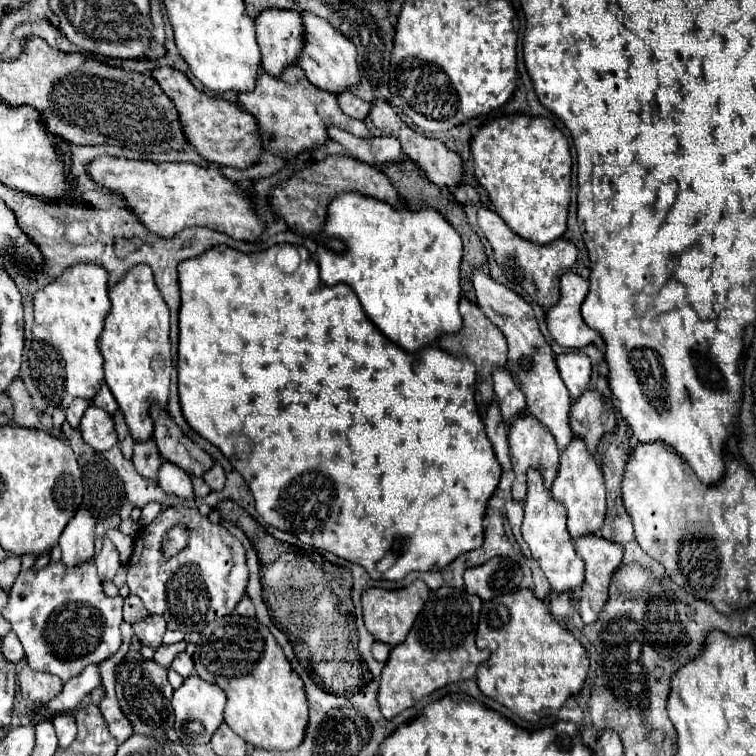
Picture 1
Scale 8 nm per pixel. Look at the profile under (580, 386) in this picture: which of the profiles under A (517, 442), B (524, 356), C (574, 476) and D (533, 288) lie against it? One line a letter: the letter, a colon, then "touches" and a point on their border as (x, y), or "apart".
A: apart
B: touches (561, 378)
C: apart
D: apart

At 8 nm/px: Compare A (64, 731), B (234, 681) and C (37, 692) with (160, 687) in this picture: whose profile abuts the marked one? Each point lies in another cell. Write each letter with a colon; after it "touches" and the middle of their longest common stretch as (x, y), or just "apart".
A: apart
B: apart
C: apart

